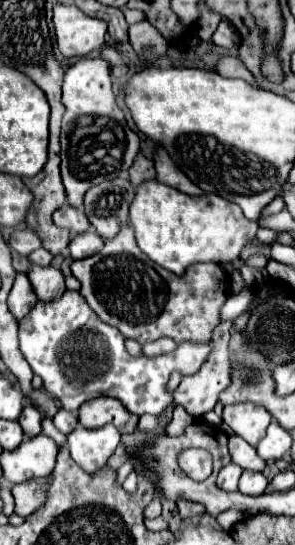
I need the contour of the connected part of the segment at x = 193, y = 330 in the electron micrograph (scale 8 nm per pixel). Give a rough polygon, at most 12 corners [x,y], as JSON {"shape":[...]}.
{"shape":[[131,227],[73,261],[81,295],[141,345],[205,345],[229,297],[221,265],[175,275]]}

